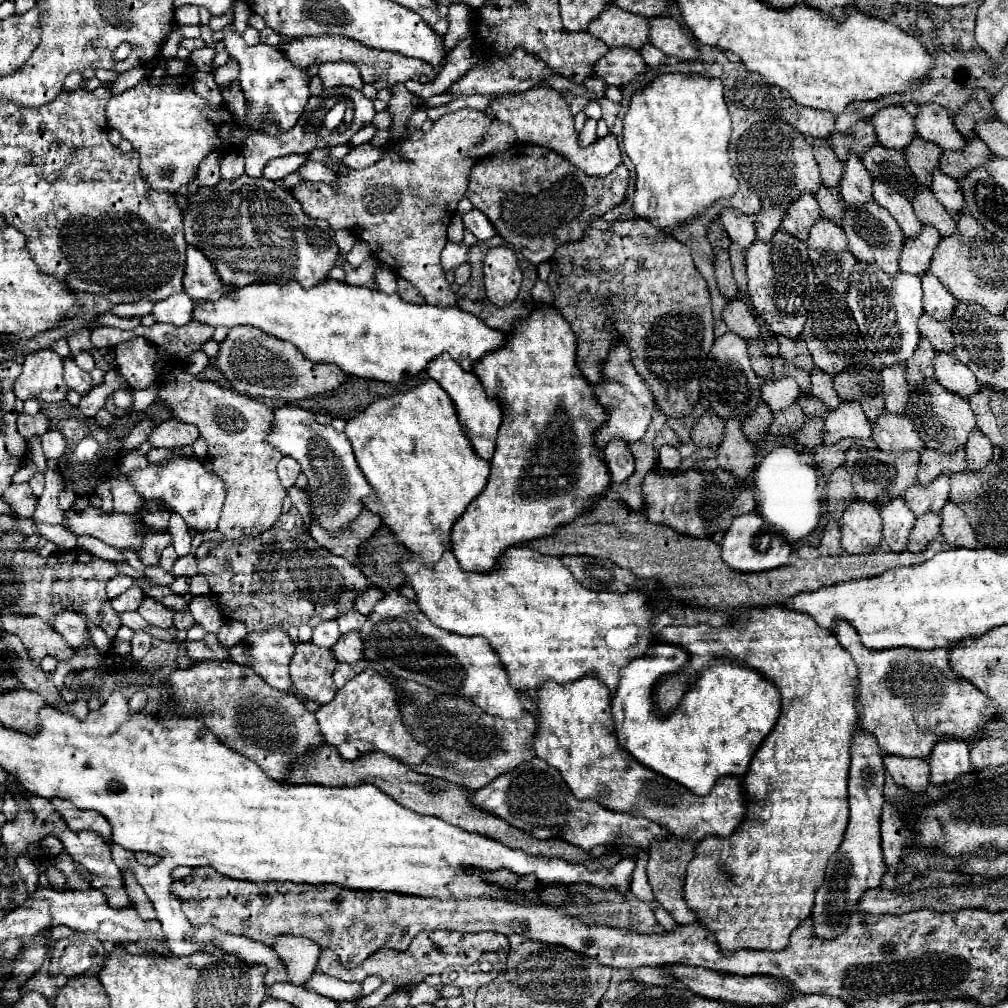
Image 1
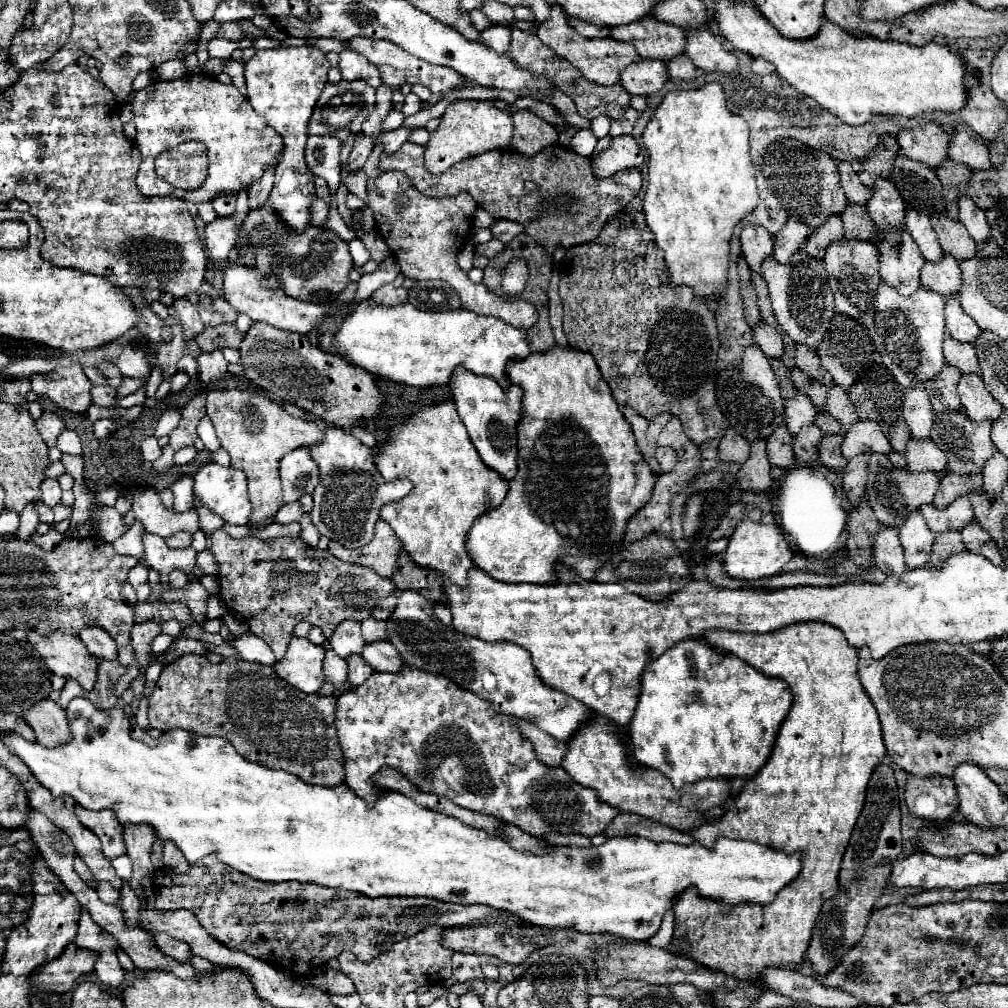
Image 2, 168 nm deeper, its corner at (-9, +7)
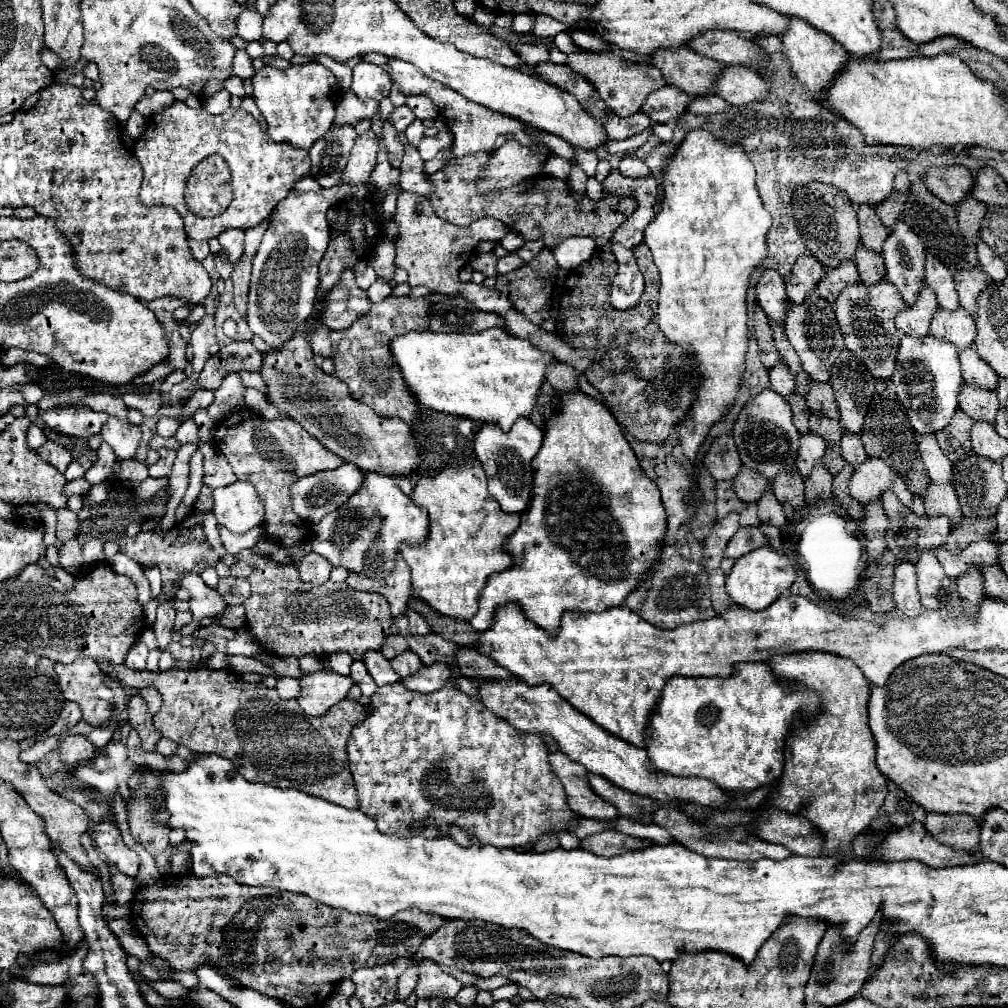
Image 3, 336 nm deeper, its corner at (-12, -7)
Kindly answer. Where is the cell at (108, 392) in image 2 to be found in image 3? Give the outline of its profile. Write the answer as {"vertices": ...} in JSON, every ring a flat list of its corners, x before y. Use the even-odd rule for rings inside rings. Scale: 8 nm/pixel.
{"vertices":[[110,416,102,428,102,438,112,446,118,460,134,458,136,448,140,446,140,428,128,426,124,420]]}

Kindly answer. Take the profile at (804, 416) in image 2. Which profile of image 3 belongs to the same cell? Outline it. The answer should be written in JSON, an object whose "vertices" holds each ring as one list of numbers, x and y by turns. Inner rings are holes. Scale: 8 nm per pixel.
{"vertices":[[816,432,800,434,800,452,796,456,796,466,802,476,808,476,812,466,822,460,824,448,826,448,826,442,820,434,816,434]]}

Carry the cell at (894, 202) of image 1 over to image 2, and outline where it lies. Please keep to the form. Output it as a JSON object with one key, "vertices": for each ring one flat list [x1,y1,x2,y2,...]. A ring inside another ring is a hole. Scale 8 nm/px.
{"vertices":[[907,210,905,224,907,224,909,234,917,242,923,258,927,262,939,262,941,260,941,246,937,242,937,234,931,226,931,220,925,218,925,214,917,214,915,210]]}

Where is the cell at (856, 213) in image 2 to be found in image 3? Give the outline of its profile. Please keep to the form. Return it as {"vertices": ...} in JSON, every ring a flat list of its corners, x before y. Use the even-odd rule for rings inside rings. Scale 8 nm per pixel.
{"vertices":[[860,246,856,250,856,256,854,256,854,262,856,262,856,268,858,268,858,274,860,278,864,280,864,284,874,284,878,280,882,280,886,276,886,270,884,270,884,258,870,250,870,248,864,248]]}

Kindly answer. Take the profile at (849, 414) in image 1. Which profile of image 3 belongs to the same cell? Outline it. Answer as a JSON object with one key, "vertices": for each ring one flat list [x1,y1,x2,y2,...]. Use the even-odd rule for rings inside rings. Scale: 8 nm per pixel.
{"vertices":[[870,456,862,464,858,464,850,478,850,494,860,502,866,504,878,498,884,490,892,490,898,494,904,506,910,506,912,492,906,488,902,476,898,476,884,460]]}

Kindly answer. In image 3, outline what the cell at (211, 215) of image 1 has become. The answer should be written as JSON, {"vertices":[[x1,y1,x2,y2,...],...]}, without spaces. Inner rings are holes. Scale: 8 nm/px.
{"vertices":[[344,270,340,282,332,288,332,292,324,298,320,322,328,324,332,330,348,328,356,318,364,316,370,310,372,302,366,292,360,290,354,282,354,272]]}

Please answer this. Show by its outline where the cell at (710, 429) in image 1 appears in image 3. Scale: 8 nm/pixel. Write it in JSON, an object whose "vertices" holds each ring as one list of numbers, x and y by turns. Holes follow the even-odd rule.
{"vertices":[[742,464,742,468,740,468,740,472,734,476,732,484,734,484,734,492,736,492,738,498,744,500,744,502,756,502,756,500,762,496,762,492,770,486,768,480,764,480,764,476,760,478,758,472,752,472,752,470,750,470,748,466,744,466,744,464]]}

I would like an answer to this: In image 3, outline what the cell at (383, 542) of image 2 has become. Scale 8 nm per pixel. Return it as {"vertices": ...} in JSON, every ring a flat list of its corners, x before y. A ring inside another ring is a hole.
{"vertices":[[396,554,394,560,394,570,384,576,384,578,370,578,370,576,360,576,356,572,350,572,346,584,354,590,366,590,366,592,380,592,386,596,392,616,400,616,406,612,406,602,412,594,410,586,410,568,404,562,400,554]]}

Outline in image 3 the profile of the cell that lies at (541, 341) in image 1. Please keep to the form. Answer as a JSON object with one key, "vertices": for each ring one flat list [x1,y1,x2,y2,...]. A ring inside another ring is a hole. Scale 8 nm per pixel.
{"vertices":[[582,390,572,392,572,396,564,396,562,392,560,402,562,406,558,410,552,408,552,402,542,408,544,440,532,460,534,488,530,506,520,514,516,532,504,542,504,552,512,556,512,566,490,576,482,590,480,608,470,620,478,632,488,628,494,608,508,602,520,604,526,616,548,632,560,626,564,610,602,612,612,606,622,606,638,578,658,560,658,548,666,536,666,512,660,490,644,474,618,420,606,404]]}

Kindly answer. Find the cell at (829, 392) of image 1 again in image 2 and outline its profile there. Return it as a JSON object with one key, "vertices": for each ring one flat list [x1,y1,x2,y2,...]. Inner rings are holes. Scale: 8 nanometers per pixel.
{"vertices":[[833,386,833,388,829,388,829,394,827,394,827,412,833,416,833,418,837,418,841,424,843,424,843,428,845,428,845,432,859,420,859,416,857,416,857,412,855,412,855,406,851,404,851,400,847,398,847,394,843,392,843,390,839,390,839,386]]}

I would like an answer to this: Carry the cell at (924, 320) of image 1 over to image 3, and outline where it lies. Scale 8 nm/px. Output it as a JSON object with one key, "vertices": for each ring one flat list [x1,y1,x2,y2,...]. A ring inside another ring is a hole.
{"vertices":[[964,382,962,390,960,390,960,408,972,420,994,422,996,410,998,410,996,392,984,392,980,388,974,388,974,384,966,384]]}

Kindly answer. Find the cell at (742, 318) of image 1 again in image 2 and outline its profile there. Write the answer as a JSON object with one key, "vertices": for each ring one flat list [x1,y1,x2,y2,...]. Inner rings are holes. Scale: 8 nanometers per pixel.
{"vertices":[[761,322,757,328,753,328,753,338,755,338,755,344,761,346,761,350,769,358,783,356,783,340,781,340,781,334,773,326]]}

